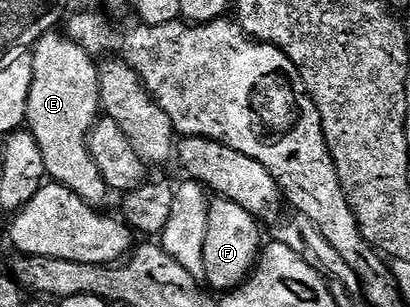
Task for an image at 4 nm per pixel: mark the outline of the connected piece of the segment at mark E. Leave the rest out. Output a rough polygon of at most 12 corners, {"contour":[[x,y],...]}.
{"contour":[[58,31],[32,50],[25,128],[47,178],[92,207],[99,66]]}

